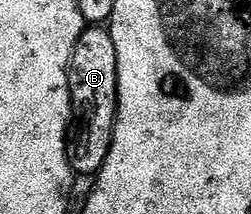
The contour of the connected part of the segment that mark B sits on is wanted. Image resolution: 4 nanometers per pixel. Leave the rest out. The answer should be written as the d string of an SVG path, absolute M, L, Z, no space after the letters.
M88 25L73 48L67 69L71 93L71 128L67 132L67 155L76 175L98 175L109 156L115 135L115 117L119 111L117 48L113 48L110 29Z

